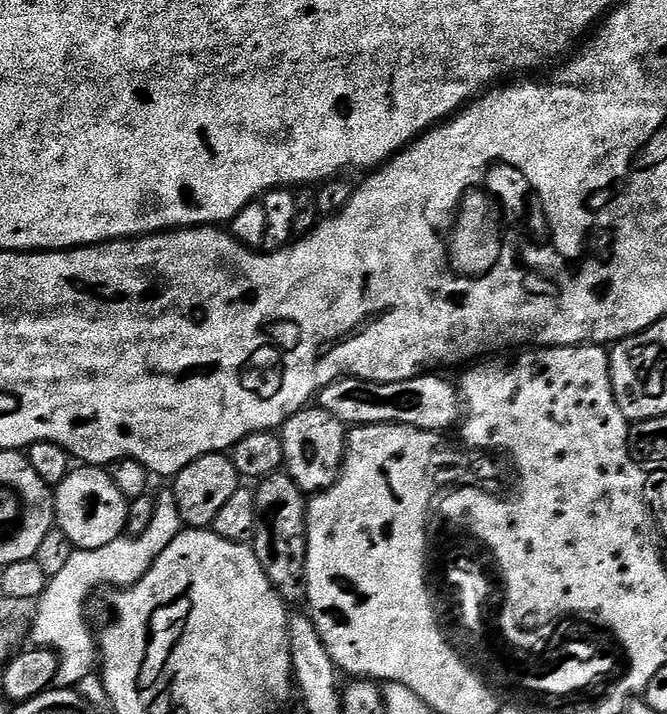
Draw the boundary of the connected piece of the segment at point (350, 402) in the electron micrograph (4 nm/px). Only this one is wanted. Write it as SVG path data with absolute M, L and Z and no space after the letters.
M425 374L415 376L402 382L390 382L389 384L375 384L369 380L354 380L345 378L335 380L330 386L326 386L318 397L318 407L334 414L345 426L359 426L361 424L401 424L411 428L420 428L423 432L444 434L447 428L455 429L462 420L462 404L458 399L458 388L440 374Z

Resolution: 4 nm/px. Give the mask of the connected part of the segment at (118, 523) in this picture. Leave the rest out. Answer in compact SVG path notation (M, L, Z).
M76 466L61 484L55 485L55 523L76 550L100 552L125 535L130 501L122 495L107 471L100 466Z

